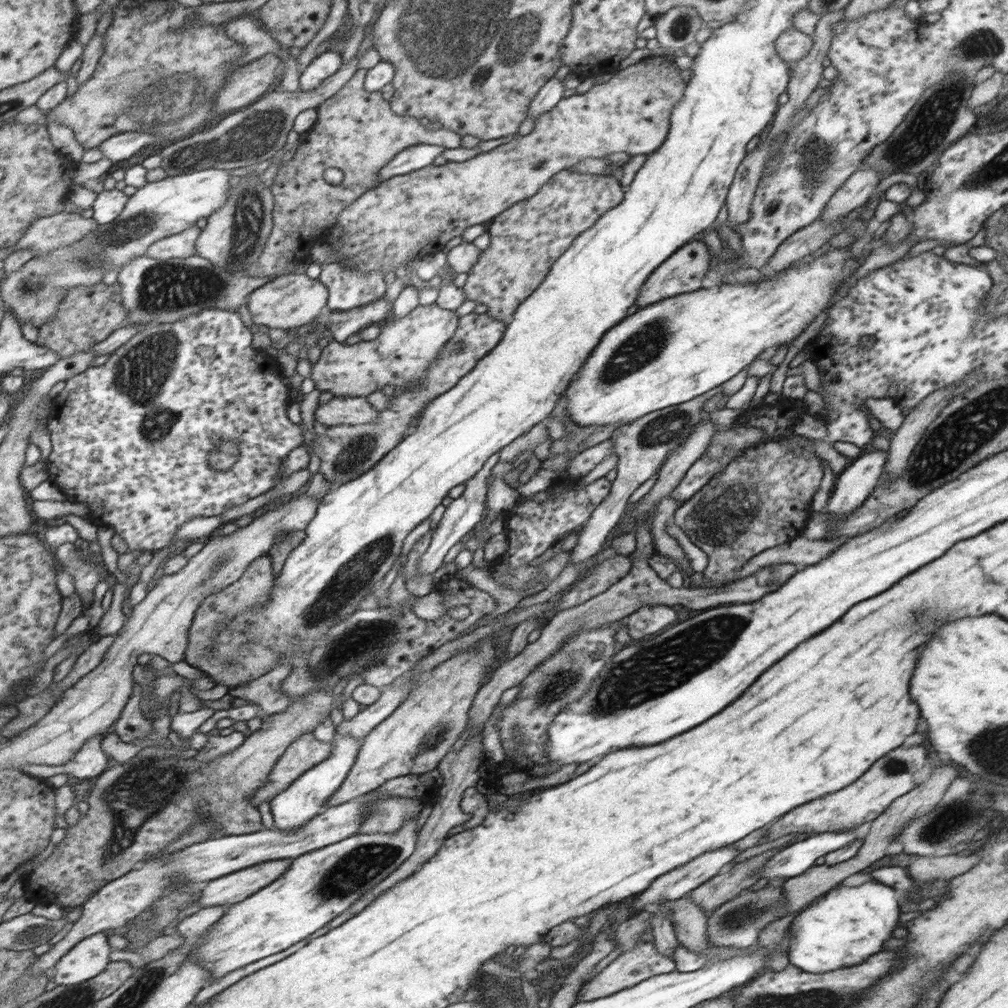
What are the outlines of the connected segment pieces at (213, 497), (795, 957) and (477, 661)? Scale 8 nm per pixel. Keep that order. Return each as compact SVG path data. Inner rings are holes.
M210 308L202 310L199 314L183 317L181 320L165 324L149 324L135 338L125 343L114 353L106 363L91 367L89 370L70 378L64 389L55 397L53 418L47 420L47 428L50 431L52 443L51 454L46 461L52 482L67 498L74 503L87 504L94 521L105 524L113 529L128 545L131 552L159 550L171 544L177 532L193 518L209 518L220 516L225 508L245 504L261 494L265 494L280 482L279 468L283 466L283 460L294 449L303 445L302 426L294 424L287 416L289 392L291 387L283 386L275 380L273 368L265 364L266 354L254 347L255 330L245 326L241 314L237 311ZM225 441L235 441L243 444L243 472L237 474L217 474L217 469L211 465L211 454L219 450Z
M867 879L859 886L837 885L828 890L821 898L809 903L806 908L799 911L790 922L791 942L789 942L789 952L786 958L792 966L812 974L821 974L837 970L845 966L859 964L867 956L875 954L881 950L881 944L889 938L891 930L897 926L897 908L895 892L891 887L875 882L875 879Z
M483 638L434 666L427 678L419 681L387 718L360 740L348 777L327 801L328 808L362 797L392 778L419 775L437 768L465 728L467 710L481 686L481 678L495 660L493 648L491 641Z

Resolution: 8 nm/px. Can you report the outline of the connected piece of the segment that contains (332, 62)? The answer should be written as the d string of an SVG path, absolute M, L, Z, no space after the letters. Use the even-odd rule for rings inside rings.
M327 51L320 54L298 76L299 87L305 92L315 90L337 73L342 68L342 64L341 53Z

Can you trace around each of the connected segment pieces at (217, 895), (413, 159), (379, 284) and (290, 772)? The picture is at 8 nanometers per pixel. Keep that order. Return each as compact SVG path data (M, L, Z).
M287 858L269 861L208 881L201 890L202 896L198 902L205 908L237 904L275 882L289 870L293 861Z
M423 143L407 147L398 153L382 170L378 180L387 180L407 173L423 169L431 165L433 158L445 152L446 148L434 143Z
M340 263L323 265L318 279L326 283L330 291L328 308L332 310L351 310L382 298L387 292L387 287L383 281L383 272L356 272L347 270Z
M314 733L301 736L278 760L268 782L256 792L254 805L257 807L263 801L271 802L273 798L287 790L298 777L327 760L333 749L332 742L323 742L315 738Z

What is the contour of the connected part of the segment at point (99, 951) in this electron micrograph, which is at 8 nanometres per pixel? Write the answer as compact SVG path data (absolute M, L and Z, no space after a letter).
M98 933L85 938L55 966L53 980L63 986L91 981L107 969L114 951L107 934Z

